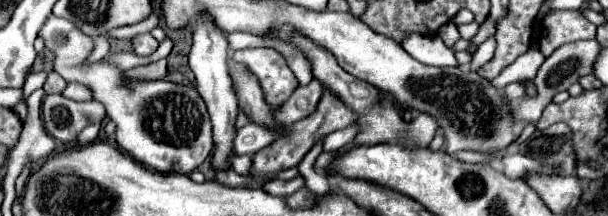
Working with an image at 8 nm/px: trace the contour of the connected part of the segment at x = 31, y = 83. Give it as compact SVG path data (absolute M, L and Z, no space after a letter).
M46 66L46 70L44 70L44 72L40 72L40 74L32 74L32 76L28 76L28 78L26 78L26 82L24 82L24 96L26 96L26 98L28 98L34 90L42 88L42 84L44 84L44 80L46 80L48 72L52 72L52 68L50 68L50 66Z

